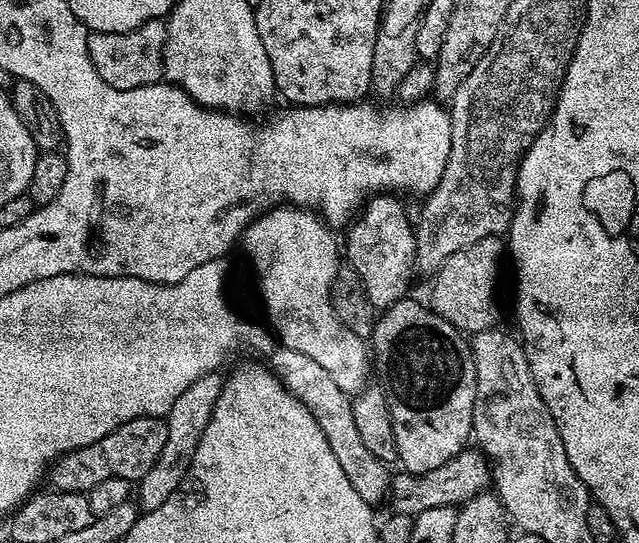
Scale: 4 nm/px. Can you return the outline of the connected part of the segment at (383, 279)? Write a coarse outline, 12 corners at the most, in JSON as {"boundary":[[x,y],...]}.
{"boundary":[[392,193],[347,228],[347,266],[377,309],[409,294],[416,229]]}

